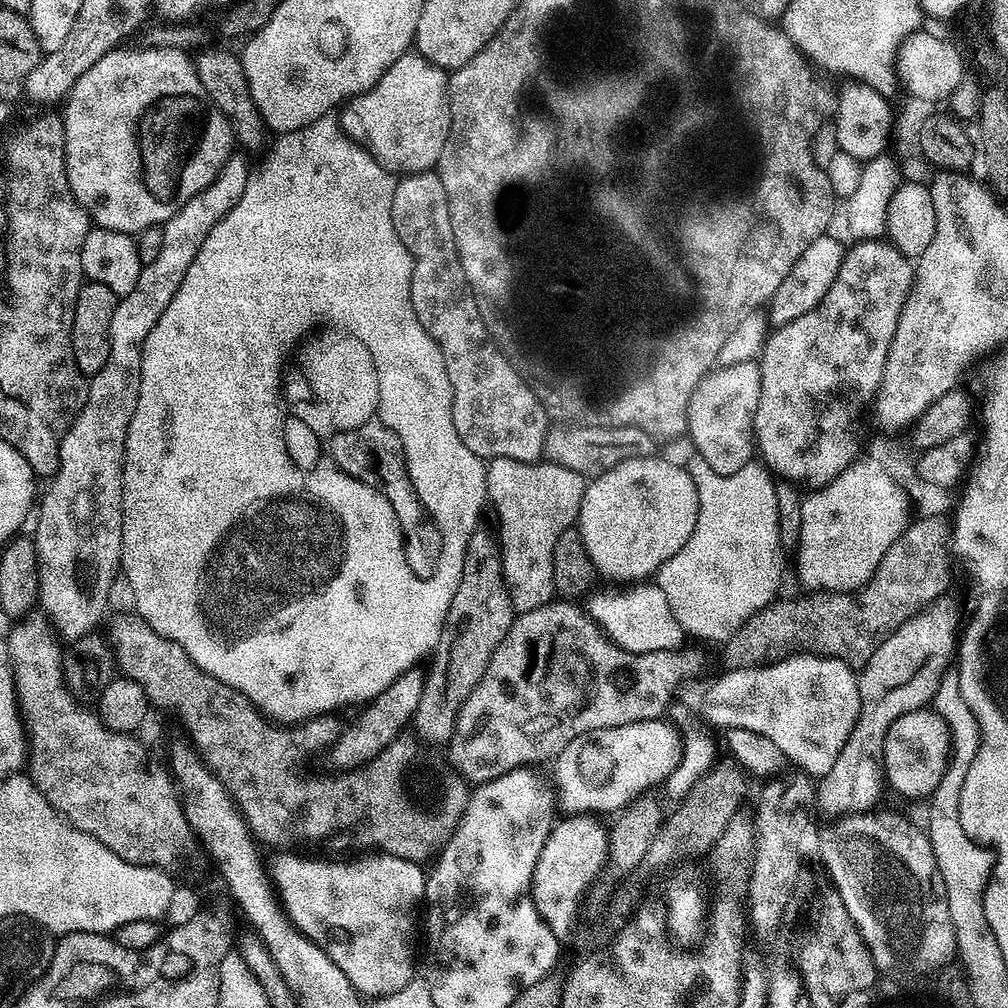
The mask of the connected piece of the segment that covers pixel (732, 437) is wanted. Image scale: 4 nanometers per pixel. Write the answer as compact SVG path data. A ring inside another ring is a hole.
M753 361L738 362L724 367L713 367L712 371L700 381L688 403L688 430L692 436L695 455L700 456L708 463L710 470L718 474L734 474L742 470L754 456L754 414L758 410L760 397L760 365Z

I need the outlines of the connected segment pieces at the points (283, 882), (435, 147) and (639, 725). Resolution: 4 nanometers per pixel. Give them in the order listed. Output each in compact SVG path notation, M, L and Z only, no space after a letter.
M284 850L270 860L270 879L273 889L280 901L284 912L292 920L292 924L304 936L308 936L313 942L327 954L332 961L338 966L338 970L342 970L342 974L346 974L346 978L350 978L350 982L355 986L356 991L361 997L379 998L389 996L402 990L402 987L409 984L412 979L415 979L414 972L414 952L412 950L412 942L414 940L414 928L416 926L416 910L424 900L425 886L427 884L427 875L424 869L417 861L398 858L396 855L390 855L383 852L368 852L360 854L357 860L311 860L308 856L295 856L295 851Z
M400 56L371 91L355 97L343 109L342 123L345 129L356 128L355 135L390 173L411 174L435 169L452 125L448 77L445 69L430 63L425 56Z
M664 718L590 730L574 738L574 742L570 742L570 746L566 746L566 750L559 753L551 765L552 780L556 783L555 803L559 811L561 808L568 816L601 814L600 812L619 813L627 809L628 805L639 796L651 793L655 784L663 785L668 775L678 766L682 756L681 735L675 725Z

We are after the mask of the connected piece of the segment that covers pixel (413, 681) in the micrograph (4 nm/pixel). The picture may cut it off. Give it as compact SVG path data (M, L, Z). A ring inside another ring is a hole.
M413 670L394 681L390 687L377 696L363 709L360 720L345 727L337 738L336 743L327 749L326 757L333 764L333 769L343 772L351 772L354 768L363 768L371 760L378 758L380 754L392 742L411 725L412 716L418 710L418 698L422 698L422 686L424 685L425 673Z

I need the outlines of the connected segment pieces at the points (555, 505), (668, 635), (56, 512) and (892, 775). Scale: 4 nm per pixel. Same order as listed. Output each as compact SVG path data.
M494 458L487 461L487 499L496 507L500 519L498 539L504 563L504 581L510 594L510 602L517 613L538 610L538 606L553 603L556 596L554 582L554 545L562 530L573 527L579 521L584 497L585 477L551 462L518 462L514 458Z
M652 582L627 588L630 589L626 592L598 593L597 591L587 601L588 615L600 625L600 629L615 644L622 646L622 650L631 652L677 651L681 647L679 644L686 640L686 633L684 627L678 622L678 618L668 608L666 594L662 594L662 590Z
M239 154L229 156L228 161L218 170L214 182L206 186L186 206L179 208L175 214L163 224L162 251L154 262L143 265L137 284L129 293L119 297L114 318L110 322L110 358L106 358L106 366L102 366L99 374L91 377L88 385L88 401L77 414L75 422L68 427L62 438L60 447L60 465L55 476L47 481L48 489L43 489L38 500L36 516L36 569L40 575L40 599L38 608L52 625L55 635L61 641L80 641L97 631L100 619L108 608L108 595L112 592L112 583L121 571L120 555L122 554L122 518L124 517L124 443L128 437L128 427L134 418L134 410L140 393L140 353L150 330L162 318L162 314L174 298L186 270L194 262L198 250L202 250L202 242L206 242L206 234L218 226L218 222L234 206L238 206L238 198L242 198L246 190L246 182L250 175L248 160Z
M925 706L917 712L902 714L902 718L898 718L898 722L894 722L886 734L882 763L887 787L912 800L923 801L931 797L948 769L950 753L954 747L947 719L932 710Z

